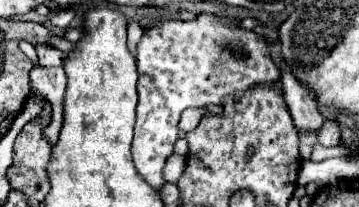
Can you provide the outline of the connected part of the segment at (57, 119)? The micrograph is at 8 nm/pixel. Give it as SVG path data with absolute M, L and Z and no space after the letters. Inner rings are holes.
M34 66L32 74L32 96L44 96L52 104L52 120L44 128L44 136L48 138L50 146L54 148L60 128L62 128L62 118L64 118L64 108L62 108L62 96L66 92L68 76L64 68L42 68Z

